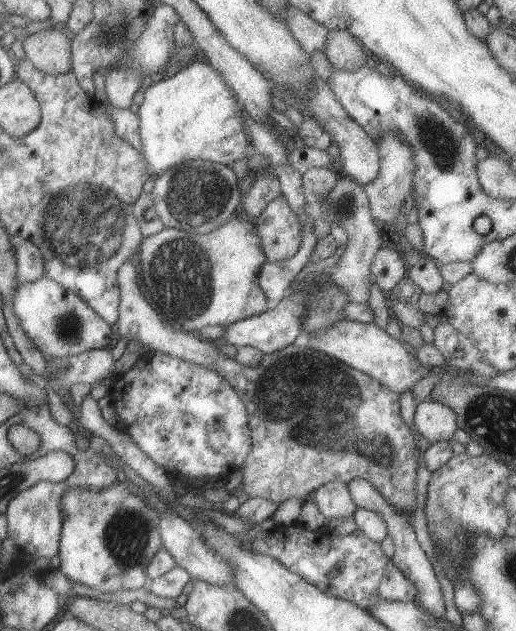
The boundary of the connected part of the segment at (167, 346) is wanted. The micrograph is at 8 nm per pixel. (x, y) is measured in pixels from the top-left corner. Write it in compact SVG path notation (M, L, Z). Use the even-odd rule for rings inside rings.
M129 259L128 262L125 262L119 270L119 285L120 285L120 290L121 290L121 311L120 311L120 318L119 322L117 324L118 328L117 330L119 331L119 334L122 334L124 338L127 338L127 340L136 340L142 348L146 349L146 346L150 346L152 348L153 352L158 352L158 353L166 353L178 358L181 358L182 360L185 361L190 361L192 364L197 364L209 369L214 369L216 372L219 372L230 384L236 384L236 392L240 392L240 397L244 396L244 404L248 404L248 424L252 424L252 431L251 431L251 451L248 453L247 459L243 462L243 466L240 468L239 472L236 474L233 482L236 482L237 484L240 484L243 492L244 492L244 498L254 498L258 497L264 500L269 500L272 501L274 504L282 504L286 499L300 499L302 501L306 501L311 495L312 492L314 492L318 487L321 487L324 483L330 482L330 481L335 481L339 480L342 481L343 483L347 483L349 480L352 480L353 478L361 478L364 480L367 480L374 486L374 488L384 497L384 500L396 511L399 512L401 515L405 517L407 520L407 523L410 525L412 522L412 512L414 511L416 507L416 483L415 483L415 478L416 478L416 462L418 462L418 458L420 458L420 452L418 451L418 446L416 445L416 438L414 438L414 433L412 433L412 430L402 421L402 418L400 417L400 410L398 409L398 404L399 404L399 394L397 392L392 392L389 390L389 388L386 388L383 384L380 384L376 379L373 379L371 376L368 376L364 374L363 372L360 372L359 370L353 369L352 367L349 367L347 364L341 363L339 360L336 360L335 358L332 358L331 356L326 356L324 353L321 353L320 351L315 351L314 349L306 348L303 345L300 344L300 342L297 343L292 343L291 345L285 346L284 348L281 348L278 350L278 352L274 351L273 353L268 353L265 354L262 357L262 360L256 365L256 366L248 366L248 365L243 365L240 364L239 361L237 361L235 358L227 358L220 352L220 348L214 344L214 342L211 342L210 339L202 337L200 333L195 333L194 331L186 332L186 330L174 330L168 322L164 322L164 318L160 316L160 312L158 310L154 310L150 304L148 304L148 300L144 298L144 294L142 294L142 290L140 290L140 284L138 284L138 270L136 270L136 266L130 262L130 260L134 259Z

